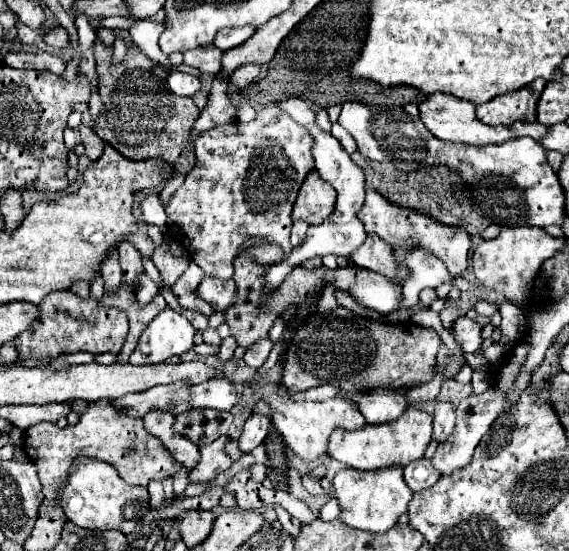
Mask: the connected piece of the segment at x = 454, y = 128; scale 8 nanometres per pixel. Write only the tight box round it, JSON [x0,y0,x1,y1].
[419,95,549,145]

